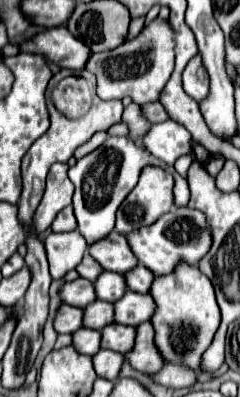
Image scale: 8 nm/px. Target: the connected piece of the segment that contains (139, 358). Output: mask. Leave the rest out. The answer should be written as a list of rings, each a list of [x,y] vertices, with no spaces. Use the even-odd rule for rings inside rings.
[[[150,322],[138,326],[138,342],[134,344],[134,352],[126,354],[126,360],[146,374],[156,374],[166,366],[162,352],[154,344],[154,328]]]

